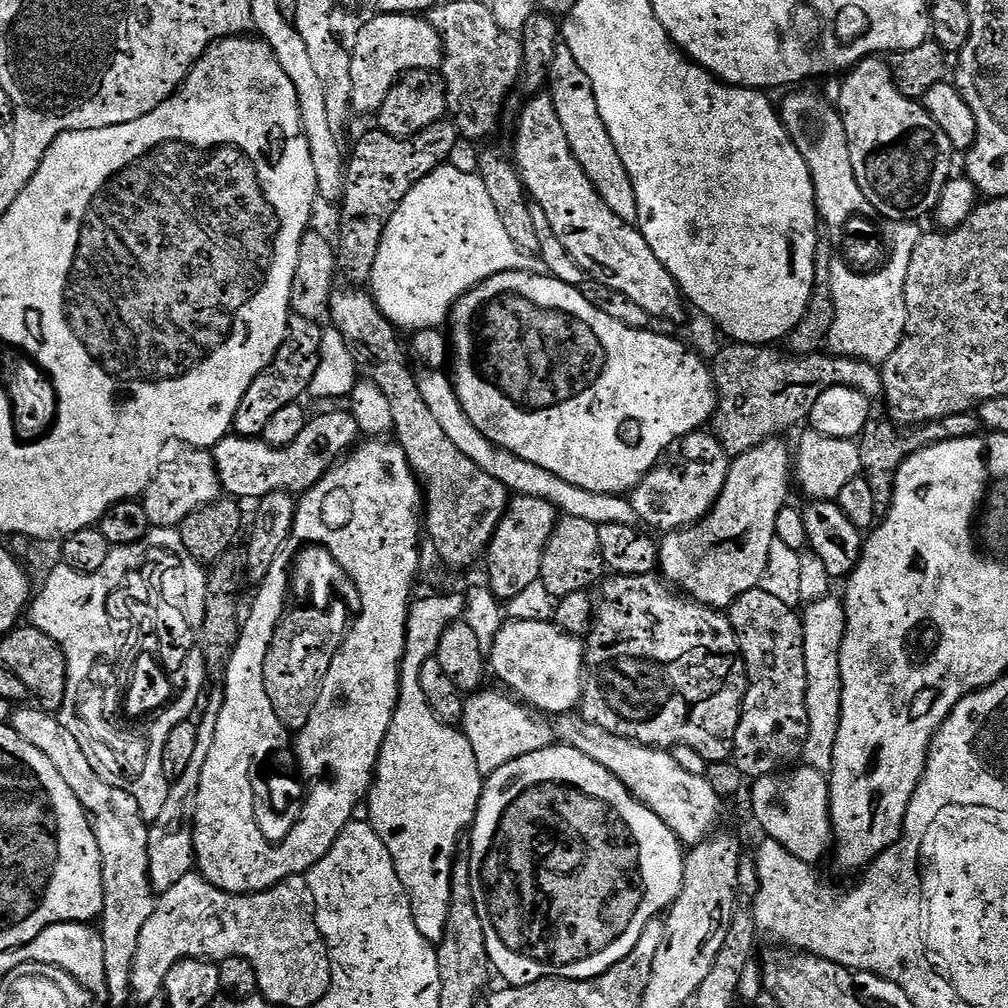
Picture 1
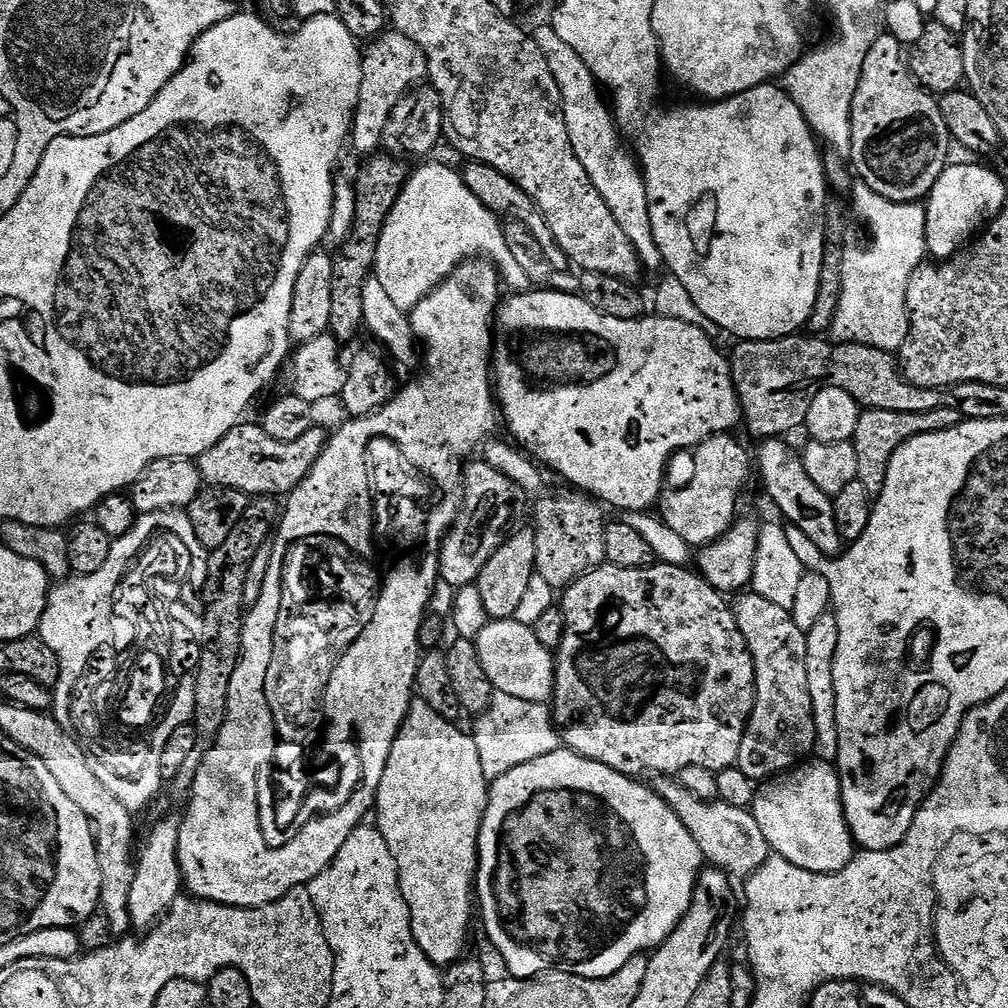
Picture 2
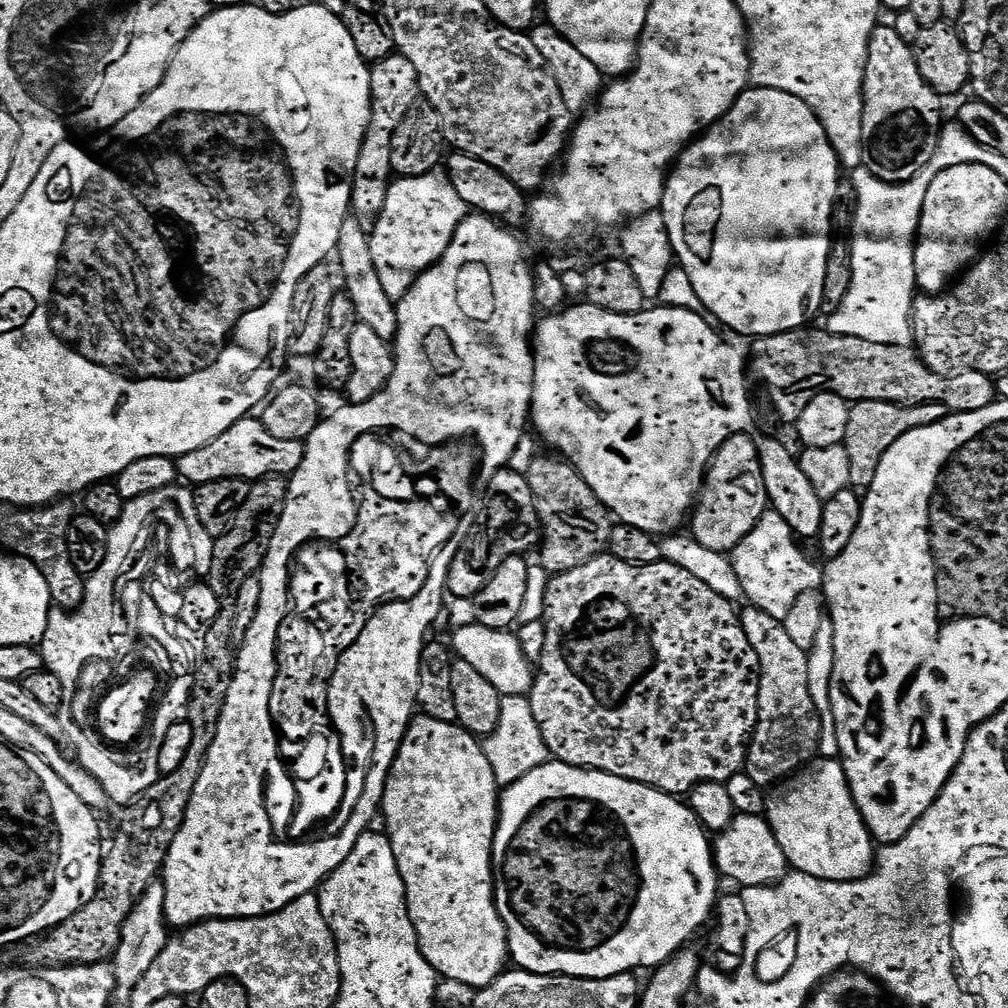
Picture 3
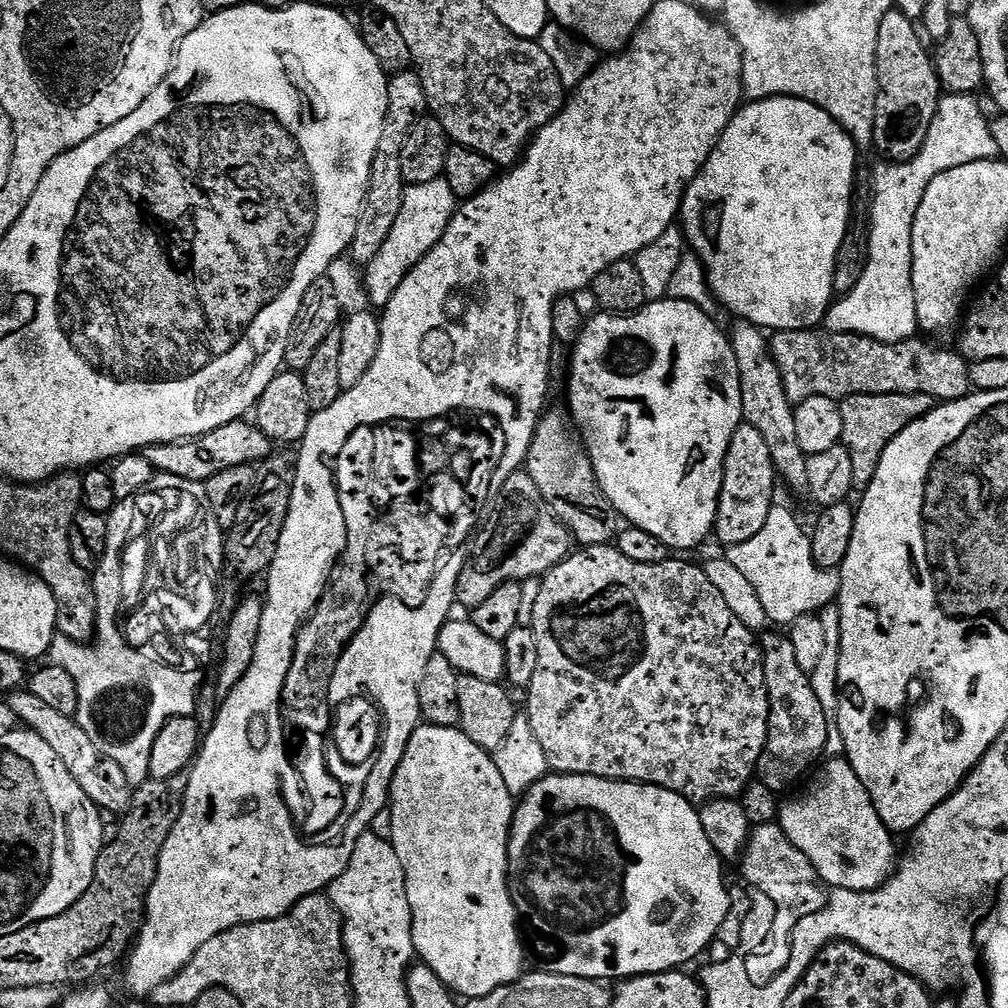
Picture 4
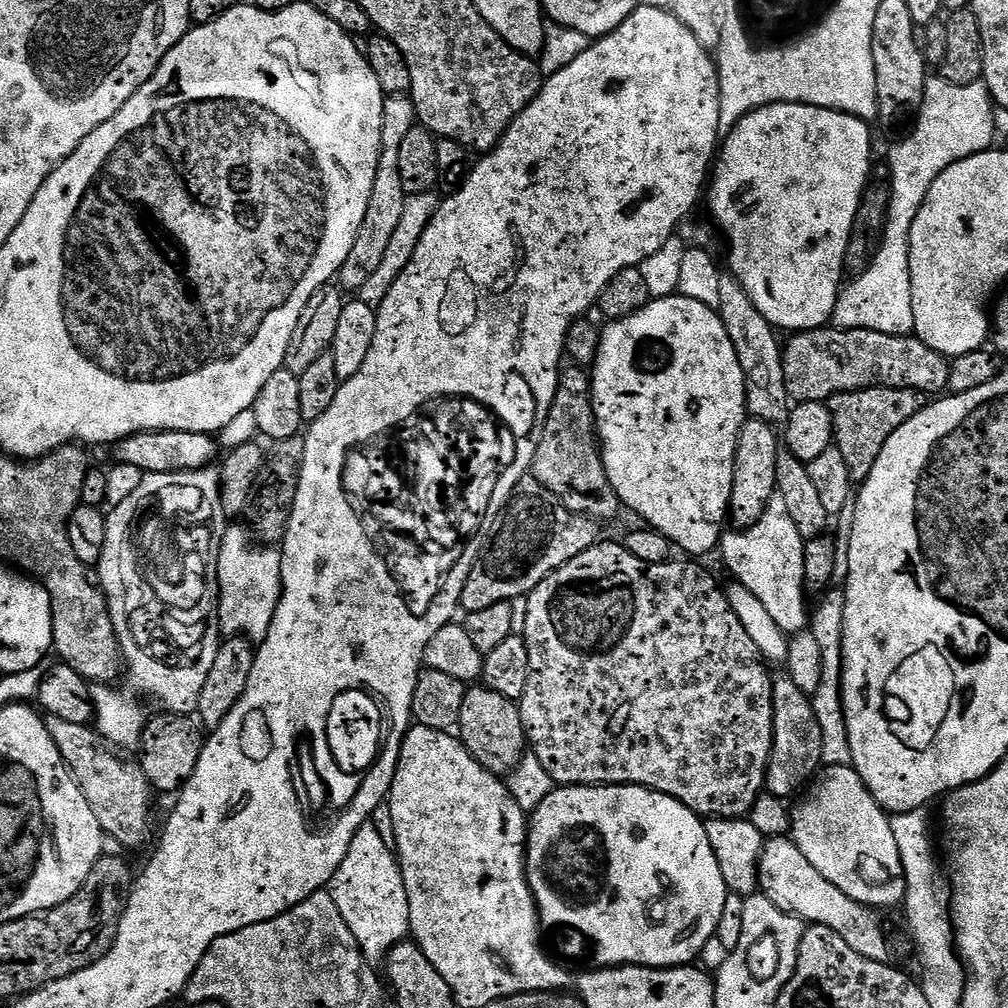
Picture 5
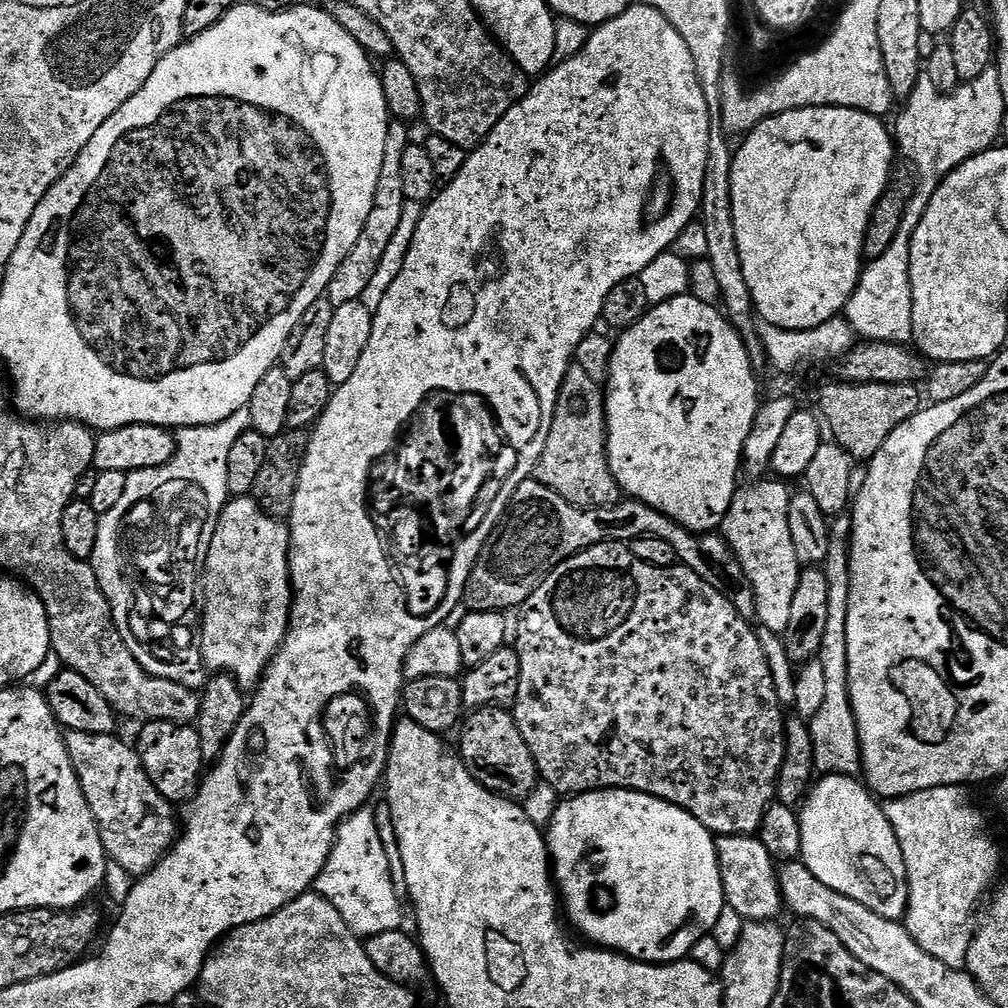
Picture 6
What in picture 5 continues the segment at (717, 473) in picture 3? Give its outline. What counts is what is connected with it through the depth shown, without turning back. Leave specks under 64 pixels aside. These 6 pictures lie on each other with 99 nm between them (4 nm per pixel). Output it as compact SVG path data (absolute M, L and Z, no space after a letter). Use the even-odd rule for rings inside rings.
M745 419L736 447L736 465L728 503L728 514L733 529L743 530L754 526L758 518L762 518L770 498L776 495L776 459L781 450L782 444L773 425L761 420Z

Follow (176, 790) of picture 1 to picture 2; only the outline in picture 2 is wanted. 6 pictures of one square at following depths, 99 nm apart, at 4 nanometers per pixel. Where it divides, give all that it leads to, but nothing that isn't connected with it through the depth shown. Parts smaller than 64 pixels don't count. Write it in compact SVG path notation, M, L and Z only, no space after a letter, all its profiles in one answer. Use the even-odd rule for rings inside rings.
M179 815L168 816L153 826L152 833L145 842L143 839L144 850L141 854L139 851L134 882L130 882L130 918L133 929L151 929L164 919L164 916L172 909L172 903L181 899L184 875L178 860L180 822Z

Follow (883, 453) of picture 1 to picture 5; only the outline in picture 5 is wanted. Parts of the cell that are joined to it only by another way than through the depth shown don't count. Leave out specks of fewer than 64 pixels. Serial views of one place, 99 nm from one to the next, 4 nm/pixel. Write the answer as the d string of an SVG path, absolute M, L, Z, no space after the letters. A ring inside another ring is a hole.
M864 388L861 392L831 396L826 403L832 419L834 446L842 450L852 483L859 486L868 479L870 470L874 470L874 462L878 462L882 446L890 442L890 434L894 434L898 426L906 426L914 414L924 409L926 396L913 388Z

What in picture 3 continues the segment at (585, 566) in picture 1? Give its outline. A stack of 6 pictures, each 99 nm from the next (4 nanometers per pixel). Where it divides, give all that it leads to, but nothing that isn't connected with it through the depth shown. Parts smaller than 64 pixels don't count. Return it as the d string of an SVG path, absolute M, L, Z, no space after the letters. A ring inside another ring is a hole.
M556 454L536 456L526 467L528 485L534 494L542 539L538 545L539 567L549 574L569 572L595 556L605 555L614 517L608 507L586 486L582 474L567 460Z

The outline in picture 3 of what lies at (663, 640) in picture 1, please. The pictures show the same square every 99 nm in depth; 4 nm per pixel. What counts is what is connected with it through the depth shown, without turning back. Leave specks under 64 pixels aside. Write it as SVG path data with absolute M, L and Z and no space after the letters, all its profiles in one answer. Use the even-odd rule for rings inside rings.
M605 554L595 556L574 570L553 575L548 581L544 607L546 646L542 646L530 693L534 718L538 722L538 730L542 730L542 742L546 742L549 757L590 772L614 774L630 782L657 788L660 792L669 792L677 798L687 797L692 788L702 782L727 784L734 774L744 771L744 764L748 761L748 743L758 722L760 667L758 654L754 654L754 646L750 646L750 638L746 638L746 630L742 630L740 612L736 607L733 601L722 598L722 594L714 594L706 582L663 558L656 564L627 564Z

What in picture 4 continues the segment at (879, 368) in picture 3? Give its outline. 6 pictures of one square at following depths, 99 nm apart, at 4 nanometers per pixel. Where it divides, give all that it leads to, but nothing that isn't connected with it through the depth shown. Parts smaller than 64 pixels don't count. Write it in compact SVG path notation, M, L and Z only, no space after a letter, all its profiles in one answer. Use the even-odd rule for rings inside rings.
M807 328L789 332L772 332L770 351L778 368L778 374L782 376L786 398L793 406L815 396L839 402L845 400L847 396L858 394L930 394L933 401L947 402L960 400L973 391L968 374L969 361L957 351L931 348L930 345L923 344L920 338L905 340L902 344L887 344L858 334Z

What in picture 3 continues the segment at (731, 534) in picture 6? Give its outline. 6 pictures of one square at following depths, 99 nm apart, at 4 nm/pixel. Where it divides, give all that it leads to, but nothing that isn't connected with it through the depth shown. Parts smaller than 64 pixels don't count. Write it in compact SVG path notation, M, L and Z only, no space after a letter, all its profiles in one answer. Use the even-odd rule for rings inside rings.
M773 510L764 512L758 526L754 526L754 530L738 542L736 549L730 553L730 559L744 591L743 599L748 600L751 607L766 610L770 618L784 620L802 594L815 592L823 585L821 565L816 565L800 549L800 545L801 541L786 524L786 519Z

